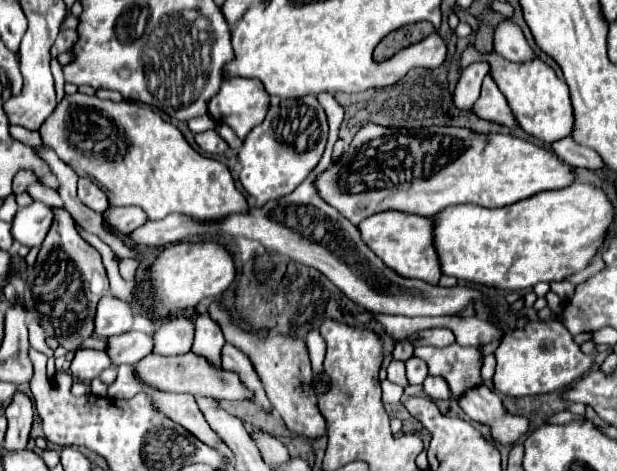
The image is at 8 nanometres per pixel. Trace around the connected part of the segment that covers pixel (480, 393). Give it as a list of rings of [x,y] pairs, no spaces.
[[[480,385],[476,389],[470,389],[470,393],[464,393],[458,405],[472,421],[490,427],[490,435],[496,443],[514,445],[520,437],[528,433],[528,417],[510,413],[502,405],[498,393],[488,389],[486,385]]]

